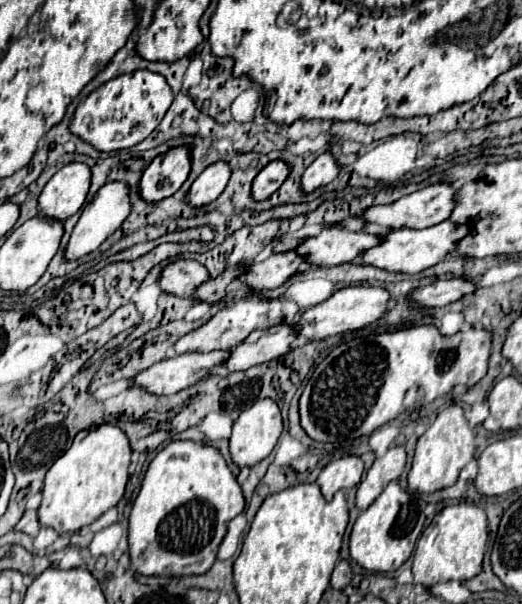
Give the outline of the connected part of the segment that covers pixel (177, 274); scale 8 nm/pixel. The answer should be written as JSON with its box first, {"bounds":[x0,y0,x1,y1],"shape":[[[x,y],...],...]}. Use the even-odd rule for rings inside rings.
{"bounds":[159,258,209,289],"shape":[[[177,258],[167,263],[159,275],[159,285],[163,289],[175,289],[185,285],[201,285],[209,279],[207,269],[193,259]]]}

